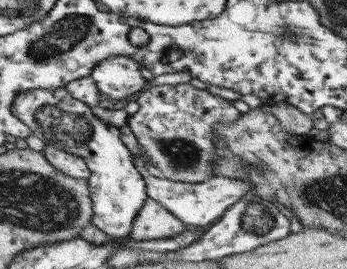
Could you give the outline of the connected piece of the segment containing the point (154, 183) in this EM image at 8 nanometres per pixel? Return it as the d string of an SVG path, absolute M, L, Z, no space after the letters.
M129 126L119 128L122 133L122 140L125 145L133 151L138 171L145 177L149 197L157 199L168 211L177 215L186 225L192 228L207 228L210 223L218 221L235 203L241 201L243 197L252 193L255 189L255 183L251 181L240 181L240 179L228 179L228 177L210 178L202 183L184 183L176 182L170 179L163 179L155 172L148 169L145 157L140 156L143 153L141 144L138 142L136 135Z

